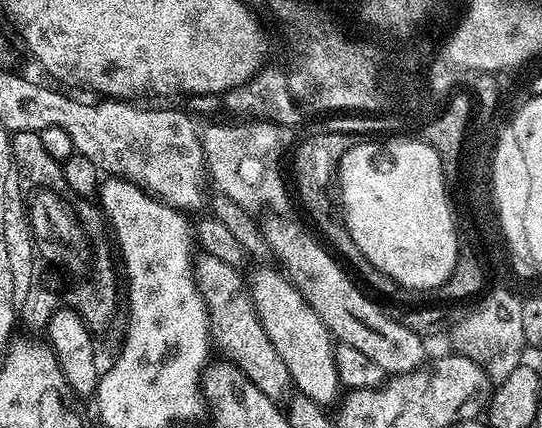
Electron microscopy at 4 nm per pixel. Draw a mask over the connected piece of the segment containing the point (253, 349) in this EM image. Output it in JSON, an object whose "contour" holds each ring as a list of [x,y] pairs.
{"contour":[[[208,256],[202,260],[194,264],[193,274],[207,305],[212,344],[216,344],[224,352],[222,354],[243,372],[244,378],[266,398],[272,401],[282,400],[280,398],[291,385],[290,375],[253,310],[253,303],[245,290],[244,278],[240,277],[234,266],[217,258]]]}

